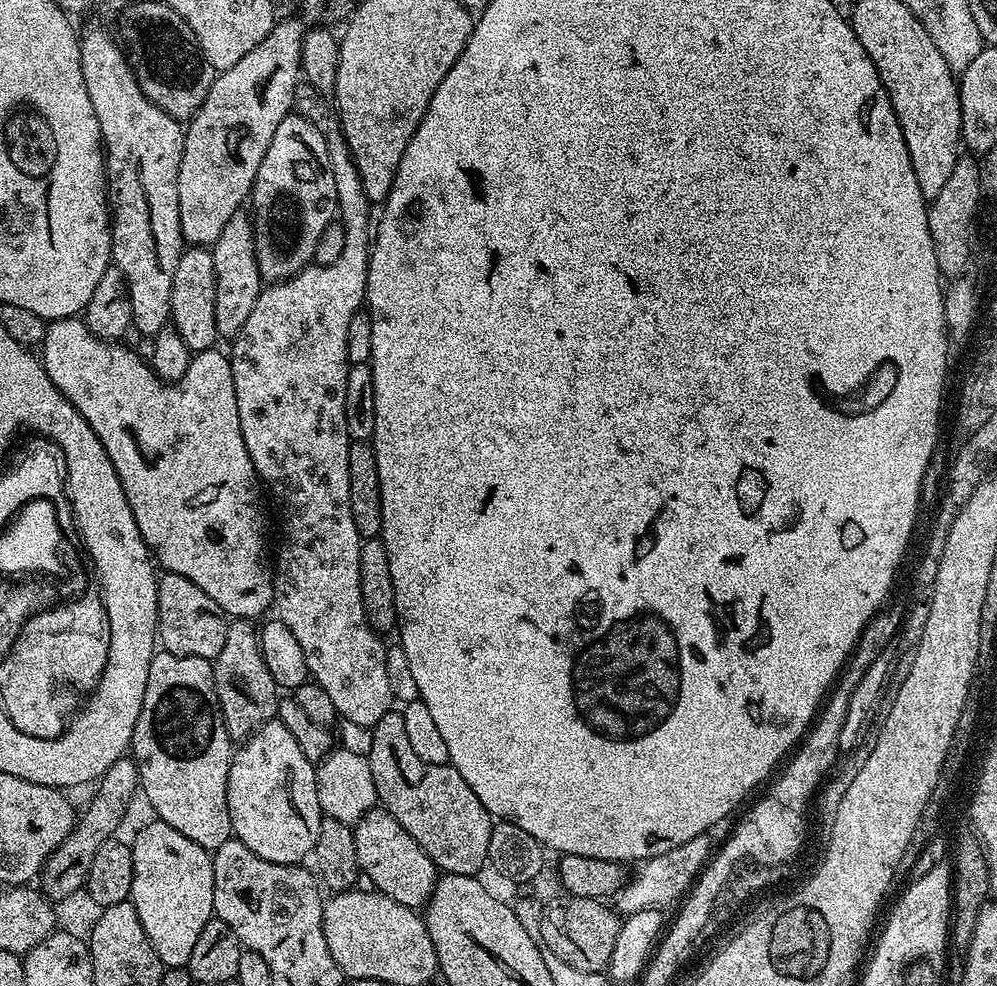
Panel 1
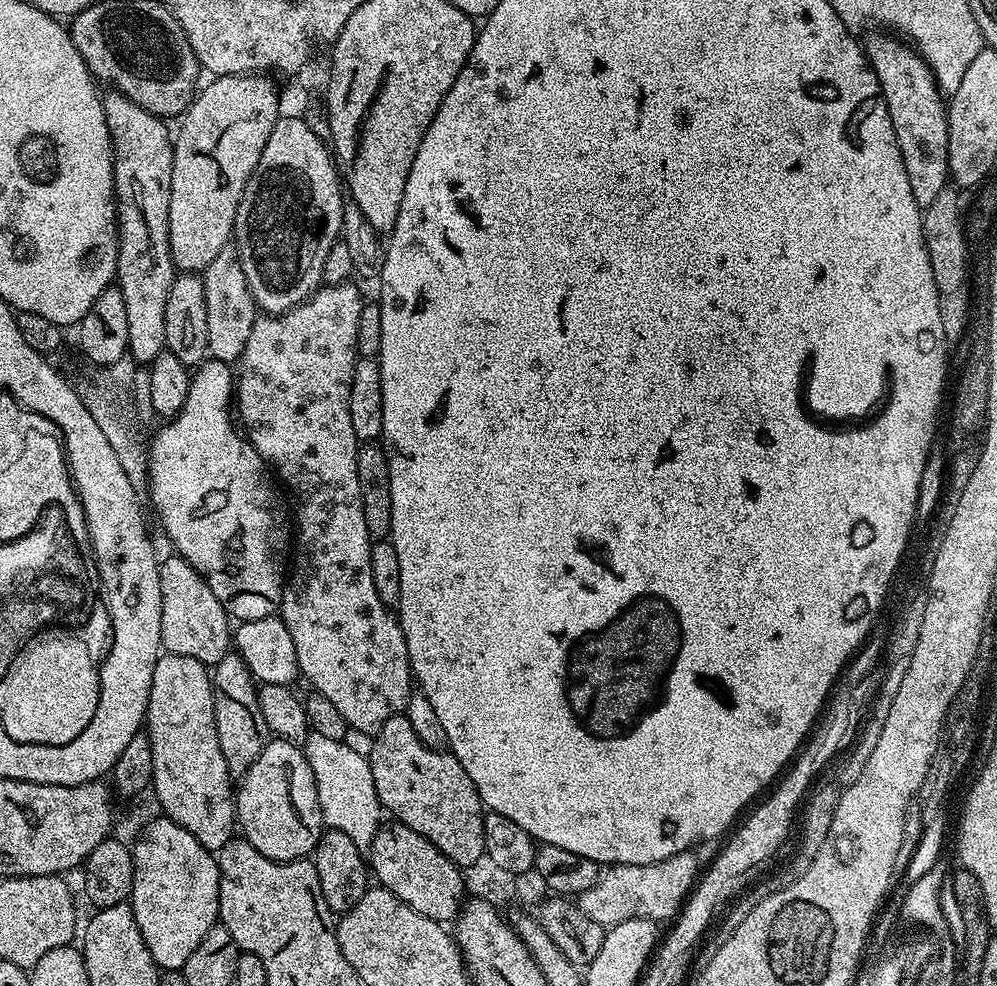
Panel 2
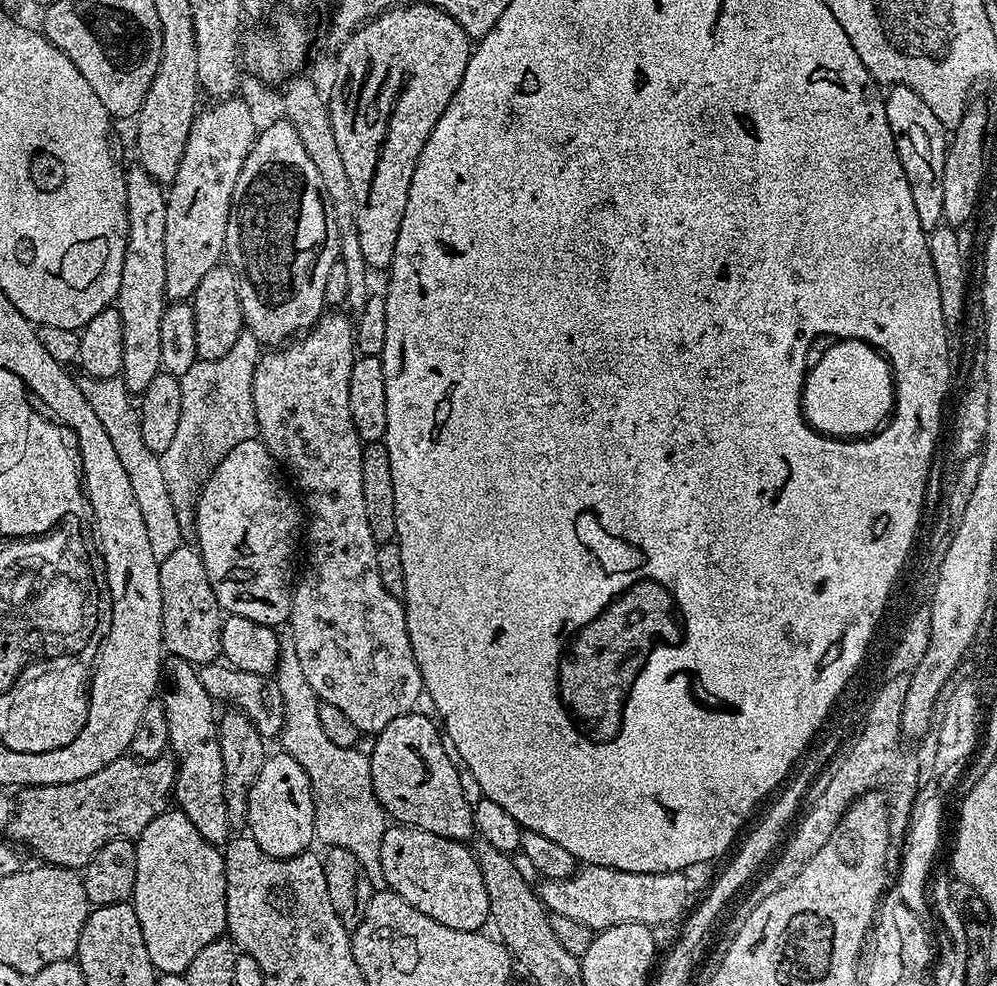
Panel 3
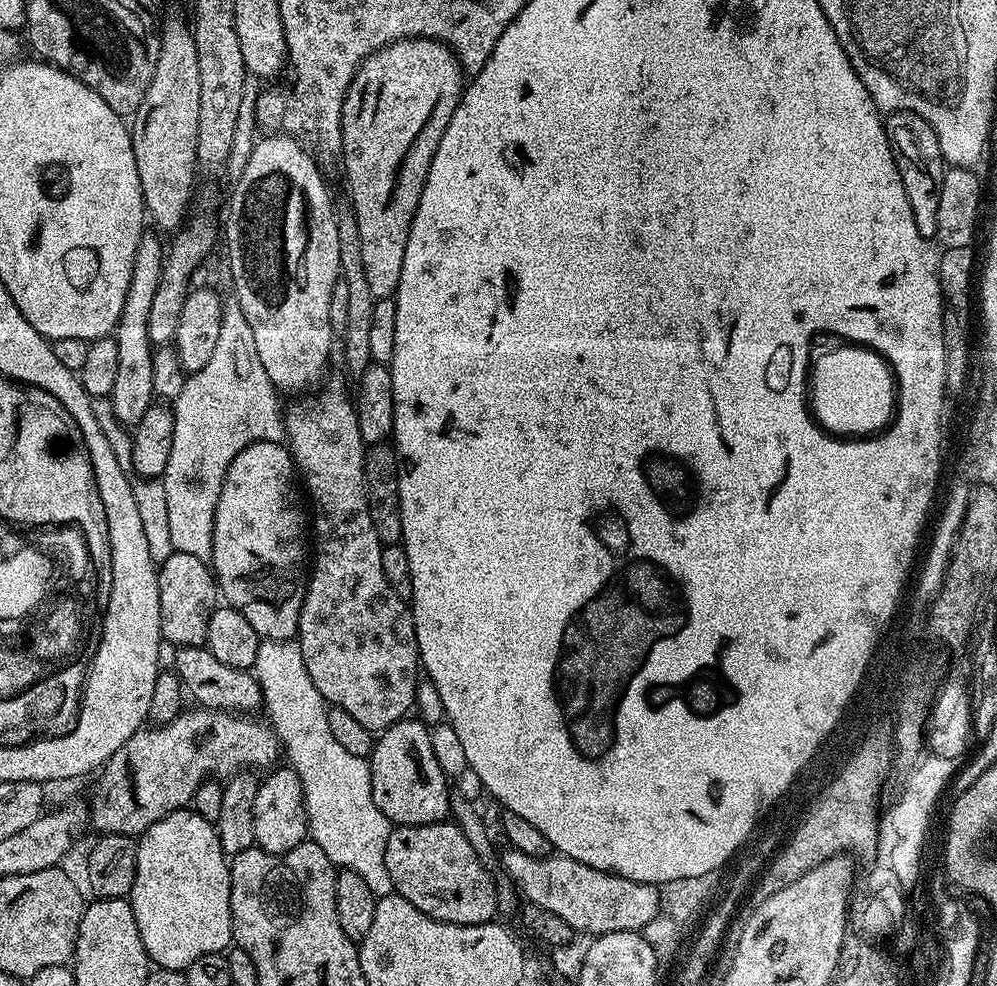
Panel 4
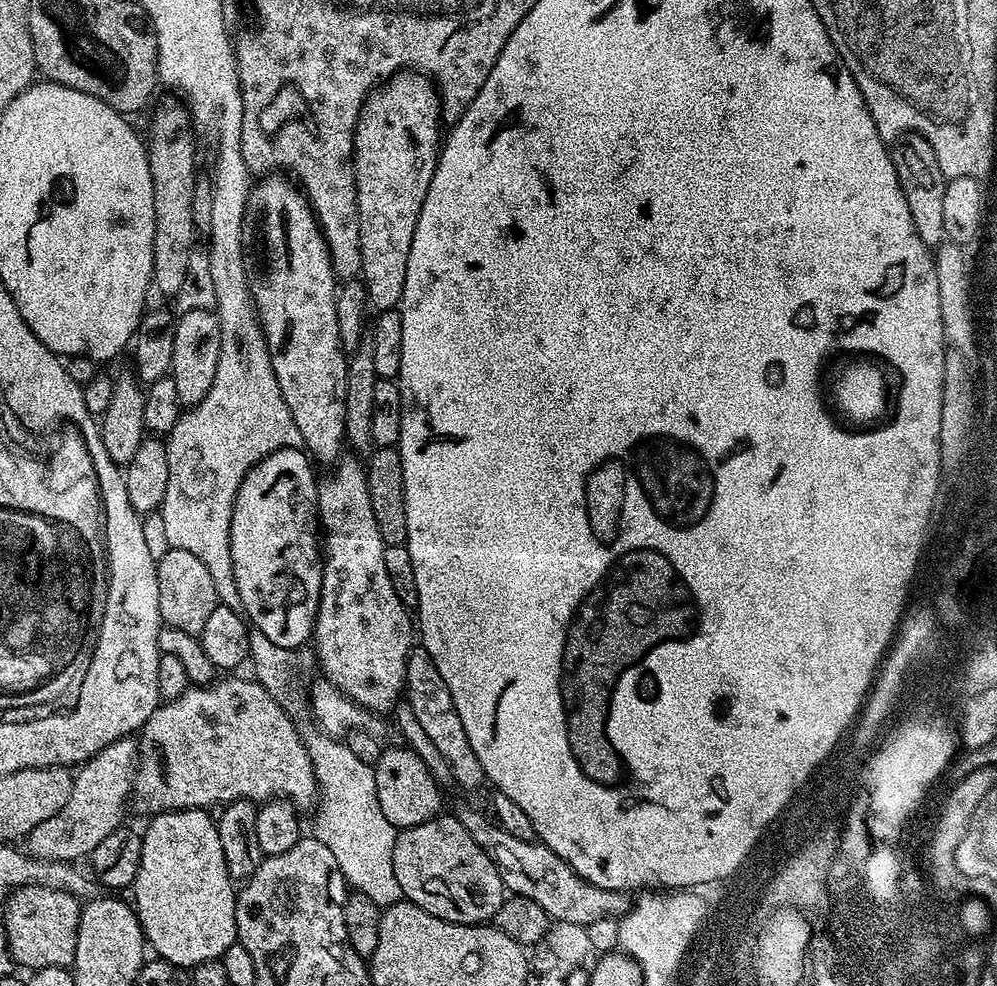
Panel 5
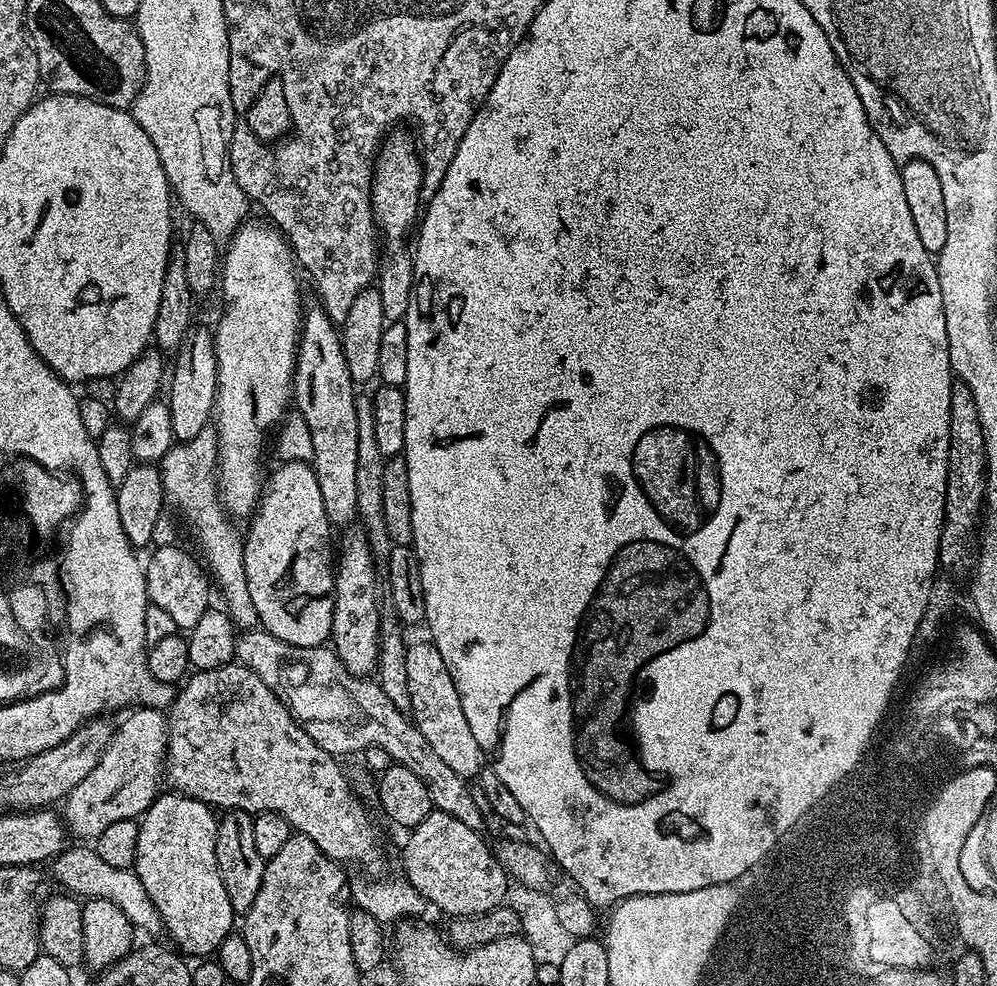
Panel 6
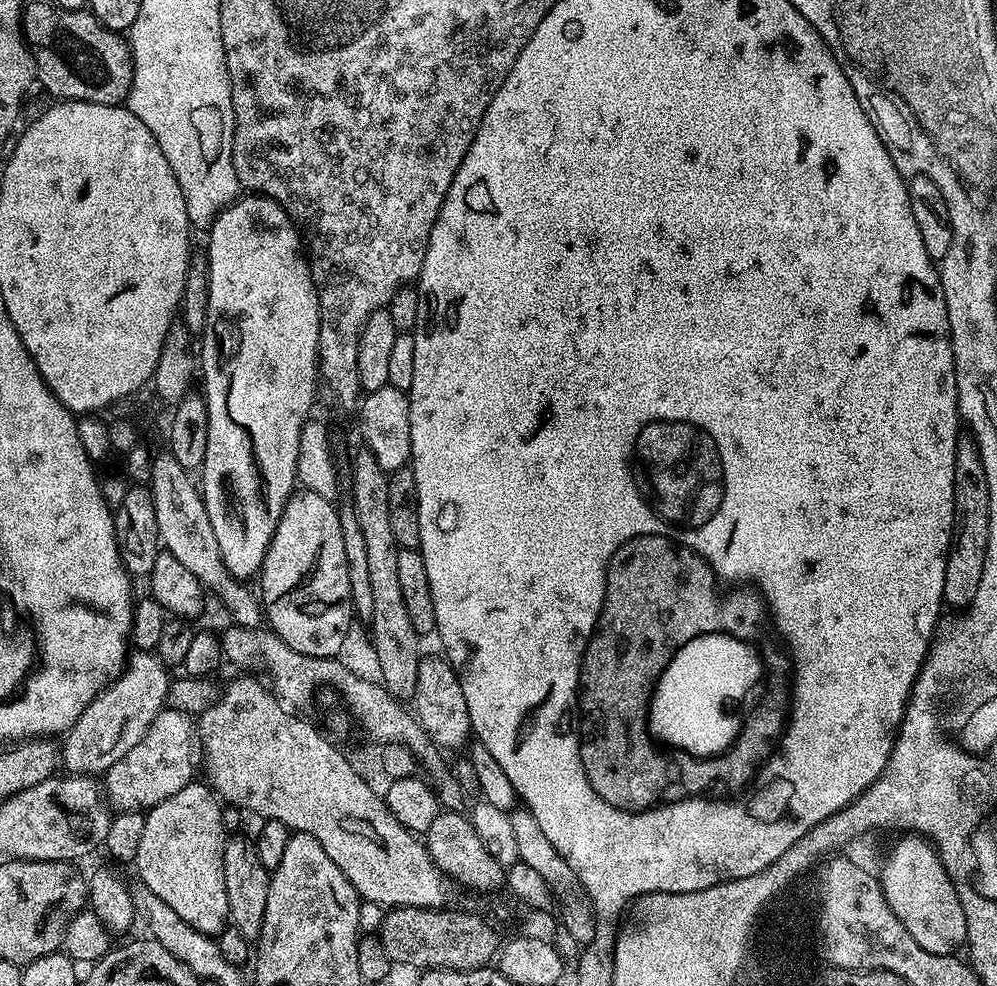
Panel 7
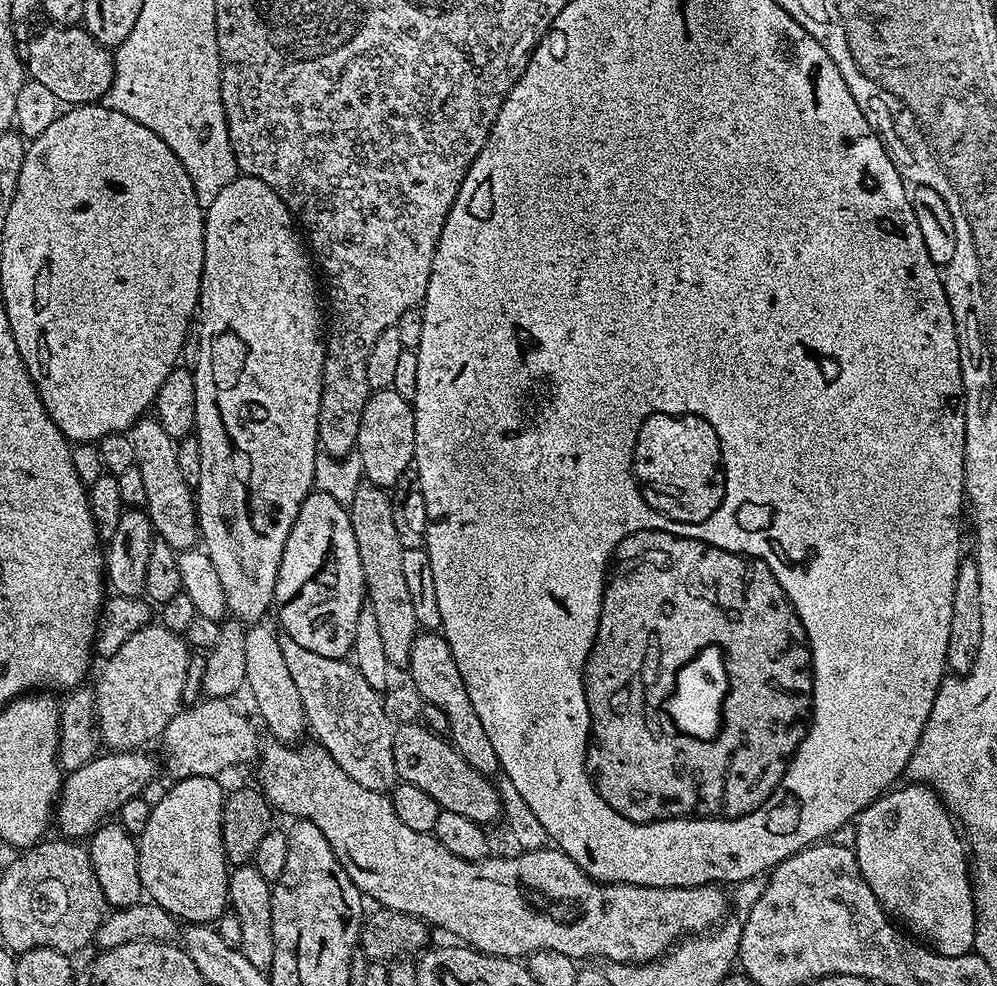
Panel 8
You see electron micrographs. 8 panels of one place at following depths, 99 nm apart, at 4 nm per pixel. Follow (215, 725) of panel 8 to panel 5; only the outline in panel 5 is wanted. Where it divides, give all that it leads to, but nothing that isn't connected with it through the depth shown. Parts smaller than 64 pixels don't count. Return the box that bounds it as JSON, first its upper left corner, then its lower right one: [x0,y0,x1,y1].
[26,738,138,862]

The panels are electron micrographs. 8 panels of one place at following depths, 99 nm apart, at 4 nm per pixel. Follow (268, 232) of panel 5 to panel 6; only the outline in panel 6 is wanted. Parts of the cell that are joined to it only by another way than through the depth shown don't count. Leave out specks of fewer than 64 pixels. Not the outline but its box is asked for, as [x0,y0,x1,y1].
[292,306,358,529]

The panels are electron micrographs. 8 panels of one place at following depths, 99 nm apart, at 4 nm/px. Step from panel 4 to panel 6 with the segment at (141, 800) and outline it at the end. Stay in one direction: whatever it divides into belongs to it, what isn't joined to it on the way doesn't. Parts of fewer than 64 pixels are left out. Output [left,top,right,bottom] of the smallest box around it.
[166,662,384,873]

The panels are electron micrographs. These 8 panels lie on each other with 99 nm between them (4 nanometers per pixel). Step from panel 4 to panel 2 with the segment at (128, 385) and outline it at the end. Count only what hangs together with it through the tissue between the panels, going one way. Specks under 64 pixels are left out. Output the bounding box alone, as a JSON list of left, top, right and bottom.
[103,91,174,365]

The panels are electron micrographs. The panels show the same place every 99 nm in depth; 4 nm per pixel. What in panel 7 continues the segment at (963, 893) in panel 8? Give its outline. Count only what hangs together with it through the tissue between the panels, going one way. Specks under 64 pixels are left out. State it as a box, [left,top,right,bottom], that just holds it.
[878,834,968,956]

